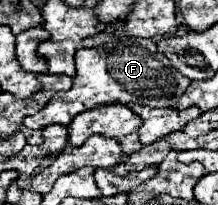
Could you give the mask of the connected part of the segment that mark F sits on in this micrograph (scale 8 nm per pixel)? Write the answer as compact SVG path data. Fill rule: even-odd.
M129 37L107 43L97 49L79 49L75 53L77 75L67 93L55 95L39 113L25 117L25 127L43 129L47 125L69 125L79 113L109 103L141 103L147 107L177 107L189 87L189 79L177 71L171 61L157 51L153 39Z

